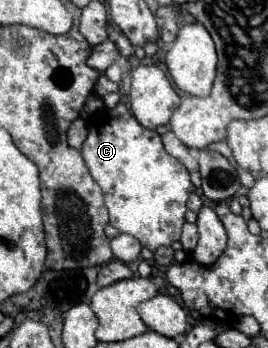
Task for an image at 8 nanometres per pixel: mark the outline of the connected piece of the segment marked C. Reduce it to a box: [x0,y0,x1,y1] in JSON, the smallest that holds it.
[81,102,193,250]

